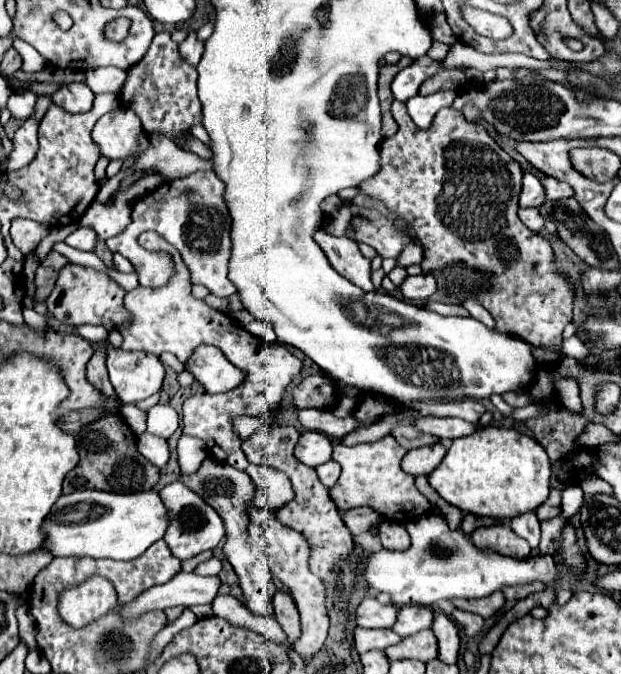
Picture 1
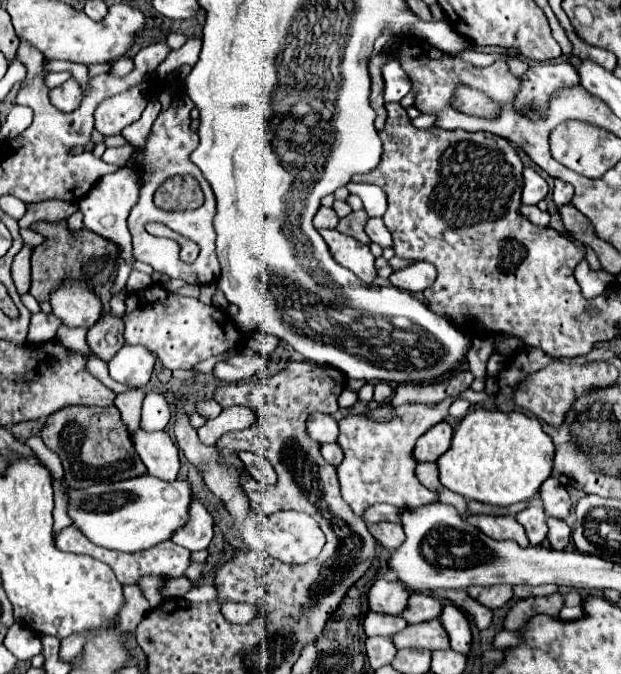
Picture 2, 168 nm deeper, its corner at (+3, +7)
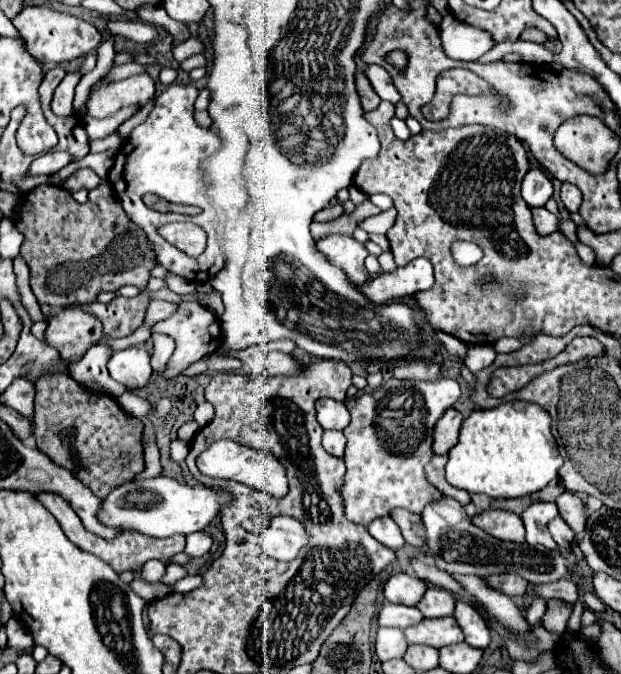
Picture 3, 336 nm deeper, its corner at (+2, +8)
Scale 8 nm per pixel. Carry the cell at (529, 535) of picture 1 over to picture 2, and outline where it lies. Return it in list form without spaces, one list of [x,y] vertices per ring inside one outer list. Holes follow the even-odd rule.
[[[530,505],[528,509],[520,511],[516,515],[518,523],[526,529],[526,535],[532,545],[540,545],[546,539],[548,527],[546,527],[546,513],[540,505]]]

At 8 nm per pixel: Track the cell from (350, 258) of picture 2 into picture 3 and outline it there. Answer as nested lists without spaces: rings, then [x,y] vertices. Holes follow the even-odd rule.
[[[331,234],[317,240],[317,248],[339,268],[347,272],[347,276],[355,284],[365,284],[371,276],[365,268],[365,258],[369,256],[365,244],[357,242],[353,236]]]

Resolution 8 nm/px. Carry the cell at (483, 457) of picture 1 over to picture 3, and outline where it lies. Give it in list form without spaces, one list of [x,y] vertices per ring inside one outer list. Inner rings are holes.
[[[523,400],[505,402],[491,410],[475,410],[465,420],[461,412],[449,408],[433,430],[433,454],[447,452],[447,482],[455,488],[491,498],[519,498],[539,492],[557,478],[557,470],[563,464],[551,434],[549,414],[541,406]]]

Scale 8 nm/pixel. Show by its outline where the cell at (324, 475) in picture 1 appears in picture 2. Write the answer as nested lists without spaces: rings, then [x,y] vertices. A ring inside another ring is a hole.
[[[326,443],[326,447],[322,447],[322,457],[328,461],[328,463],[332,463],[332,465],[340,465],[342,463],[342,459],[344,459],[344,453],[342,453],[342,449],[338,447],[338,443]]]

